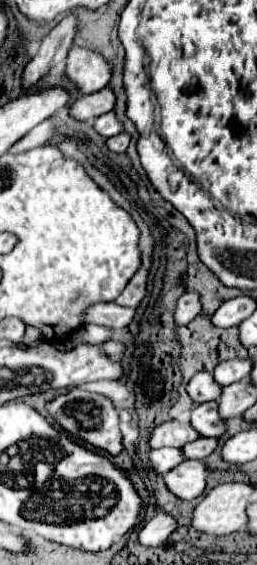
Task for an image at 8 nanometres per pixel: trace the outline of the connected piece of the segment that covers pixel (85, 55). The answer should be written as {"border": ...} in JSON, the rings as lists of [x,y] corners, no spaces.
{"border":[[[74,46],[68,54],[66,74],[84,94],[106,88],[112,80],[112,70],[112,64],[96,50]]]}

